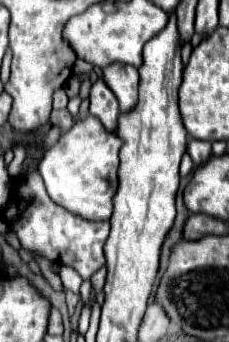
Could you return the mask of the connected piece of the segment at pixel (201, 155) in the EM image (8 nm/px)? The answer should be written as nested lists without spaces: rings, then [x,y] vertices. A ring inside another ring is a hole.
[[[189,140],[187,154],[191,156],[193,164],[199,166],[199,164],[203,164],[211,156],[211,144],[209,142],[201,142],[201,140]]]

